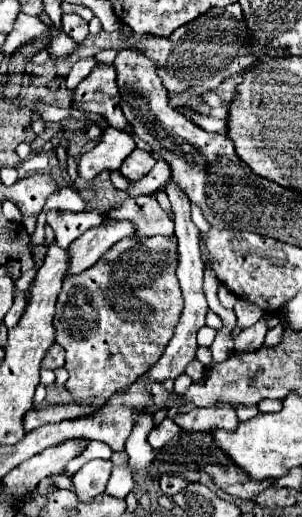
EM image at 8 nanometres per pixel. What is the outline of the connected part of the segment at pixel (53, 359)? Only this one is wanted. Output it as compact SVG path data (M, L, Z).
M54 343L54 345L46 351L46 355L44 355L44 359L42 359L42 367L44 367L44 369L64 367L64 349Z

